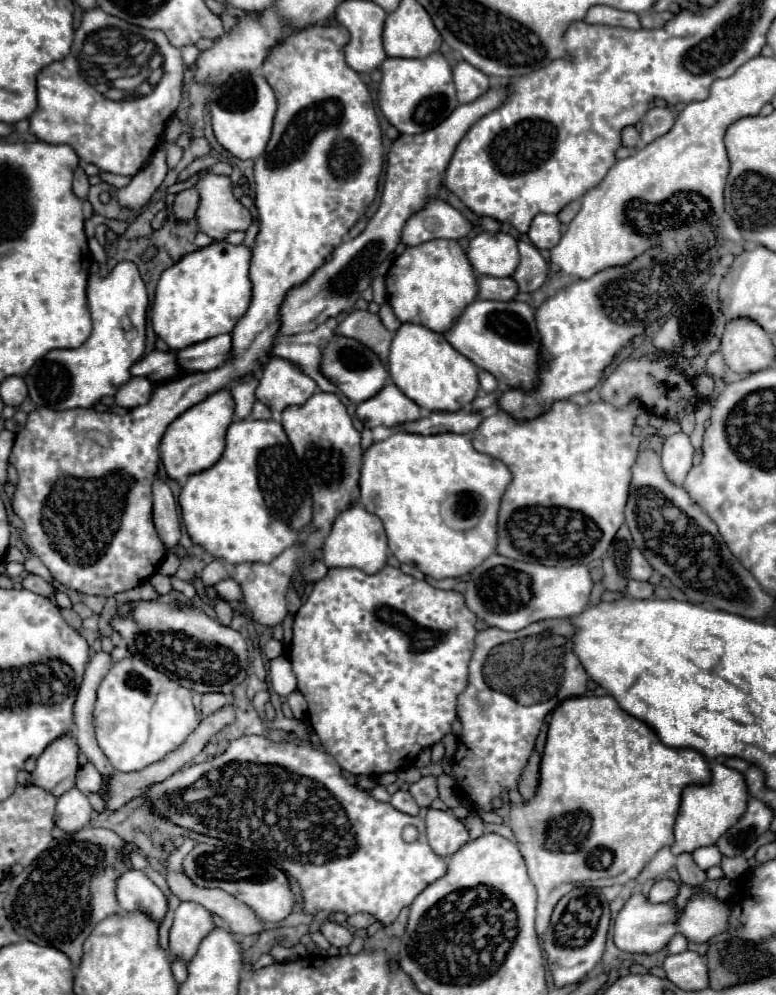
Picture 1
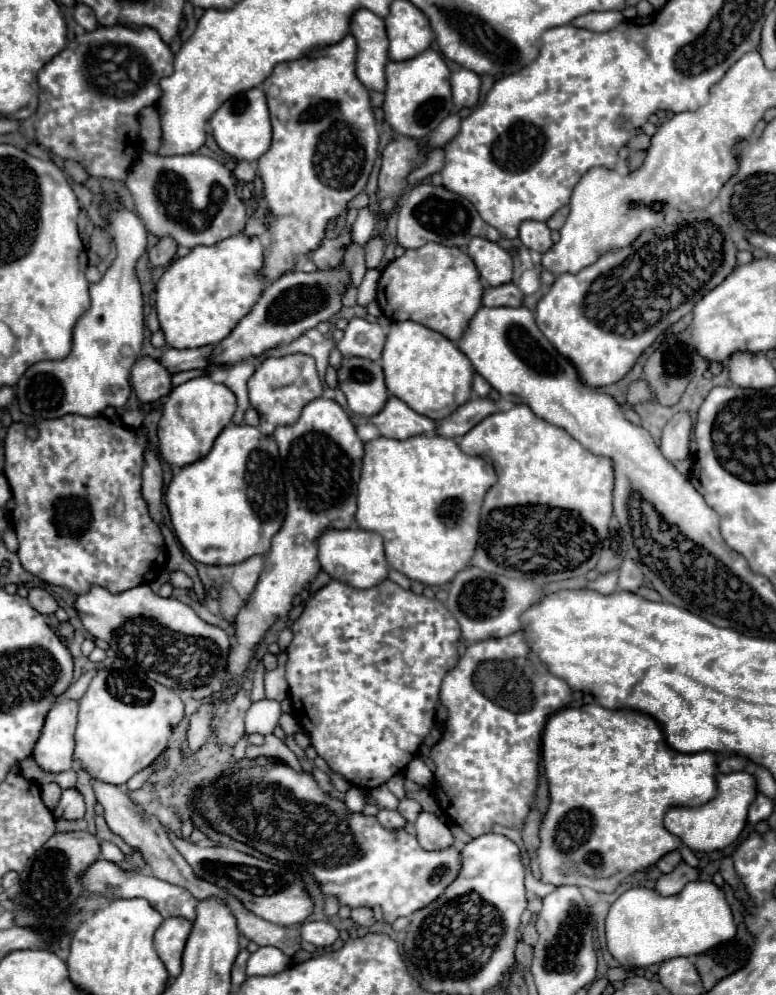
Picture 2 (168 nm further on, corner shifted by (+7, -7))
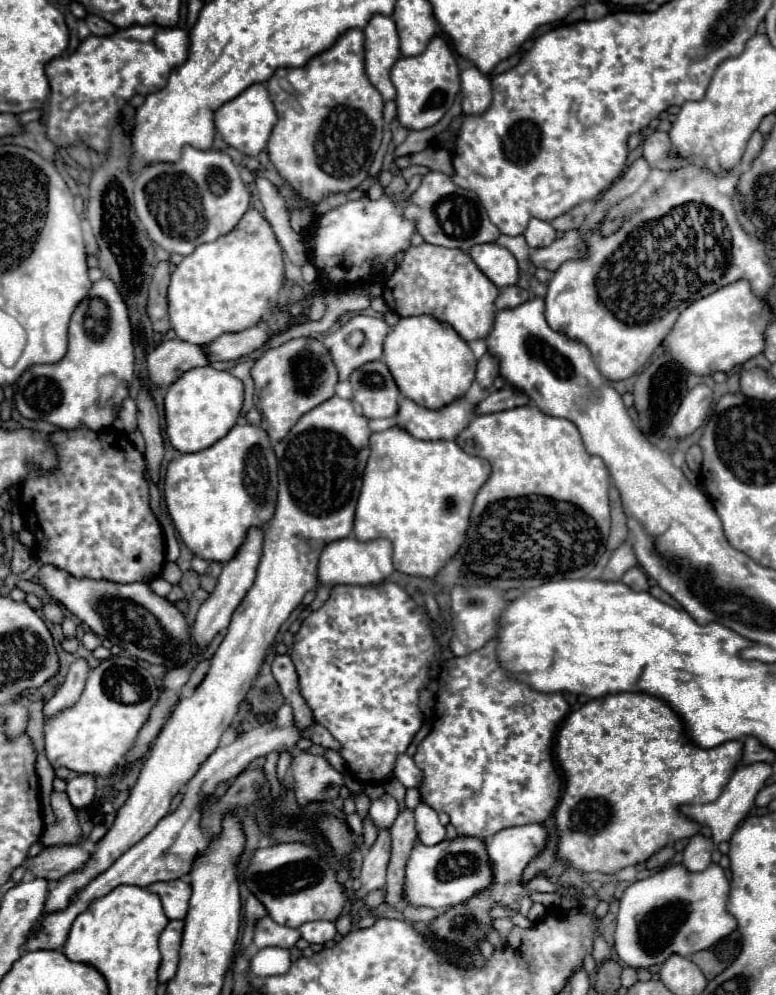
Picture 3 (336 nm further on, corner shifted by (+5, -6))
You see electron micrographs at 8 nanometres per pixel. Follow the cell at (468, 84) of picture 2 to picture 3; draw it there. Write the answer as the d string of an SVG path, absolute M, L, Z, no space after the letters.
M470 67L462 71L460 75L462 81L462 109L466 115L482 113L488 109L492 101L492 91L490 91L490 81L484 73L480 73L476 67Z

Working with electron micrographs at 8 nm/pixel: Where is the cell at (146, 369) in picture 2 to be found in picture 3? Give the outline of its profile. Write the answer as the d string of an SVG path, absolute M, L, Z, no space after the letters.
M180 339L164 341L156 349L152 349L144 361L148 371L146 379L152 387L168 387L188 369L208 365L204 347Z

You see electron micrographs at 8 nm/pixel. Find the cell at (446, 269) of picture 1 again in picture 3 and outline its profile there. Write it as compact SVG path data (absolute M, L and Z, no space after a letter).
M430 243L408 247L404 259L398 263L394 273L386 279L384 301L400 317L430 315L444 321L460 333L464 341L484 339L494 321L494 299L498 287L476 267L470 255L462 249L444 249Z

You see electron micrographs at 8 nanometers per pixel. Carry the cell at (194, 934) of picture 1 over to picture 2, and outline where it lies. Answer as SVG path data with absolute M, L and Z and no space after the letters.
M166 918L154 934L154 946L164 962L168 974L176 978L182 970L182 950L192 930L192 922L186 918Z

